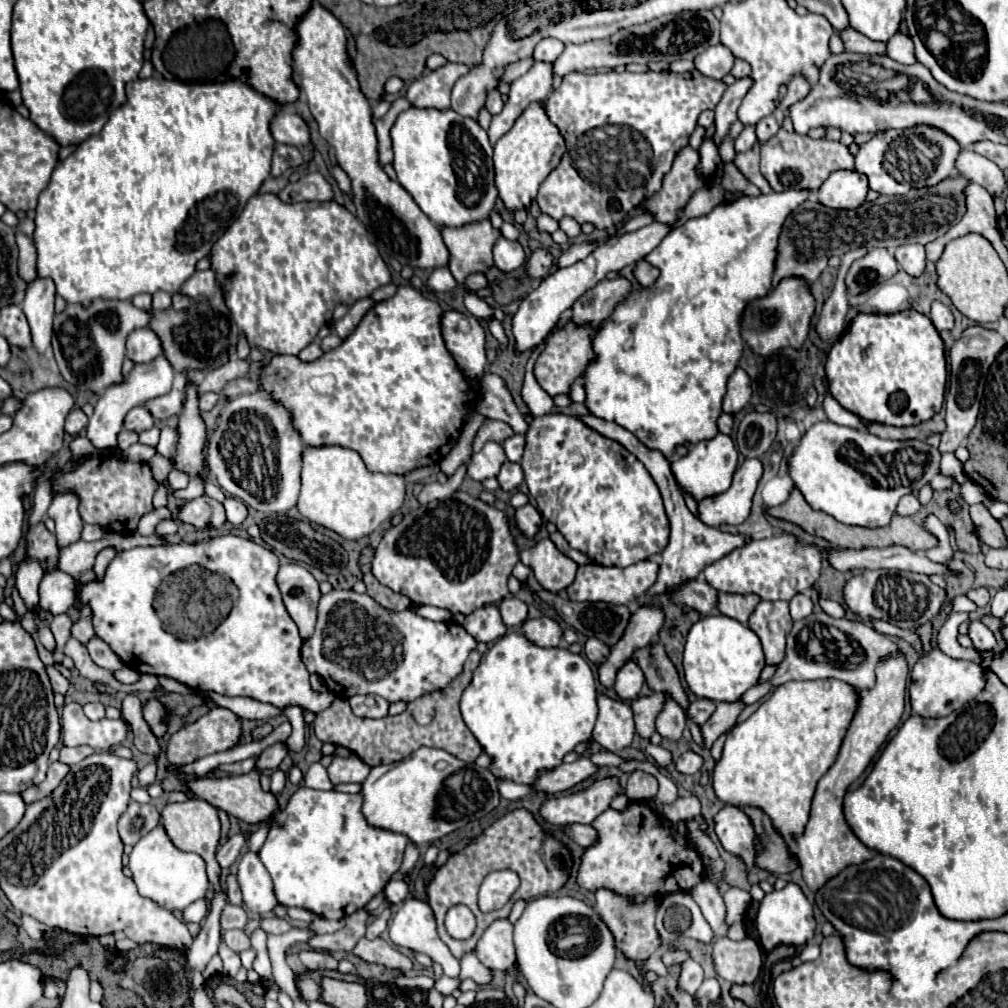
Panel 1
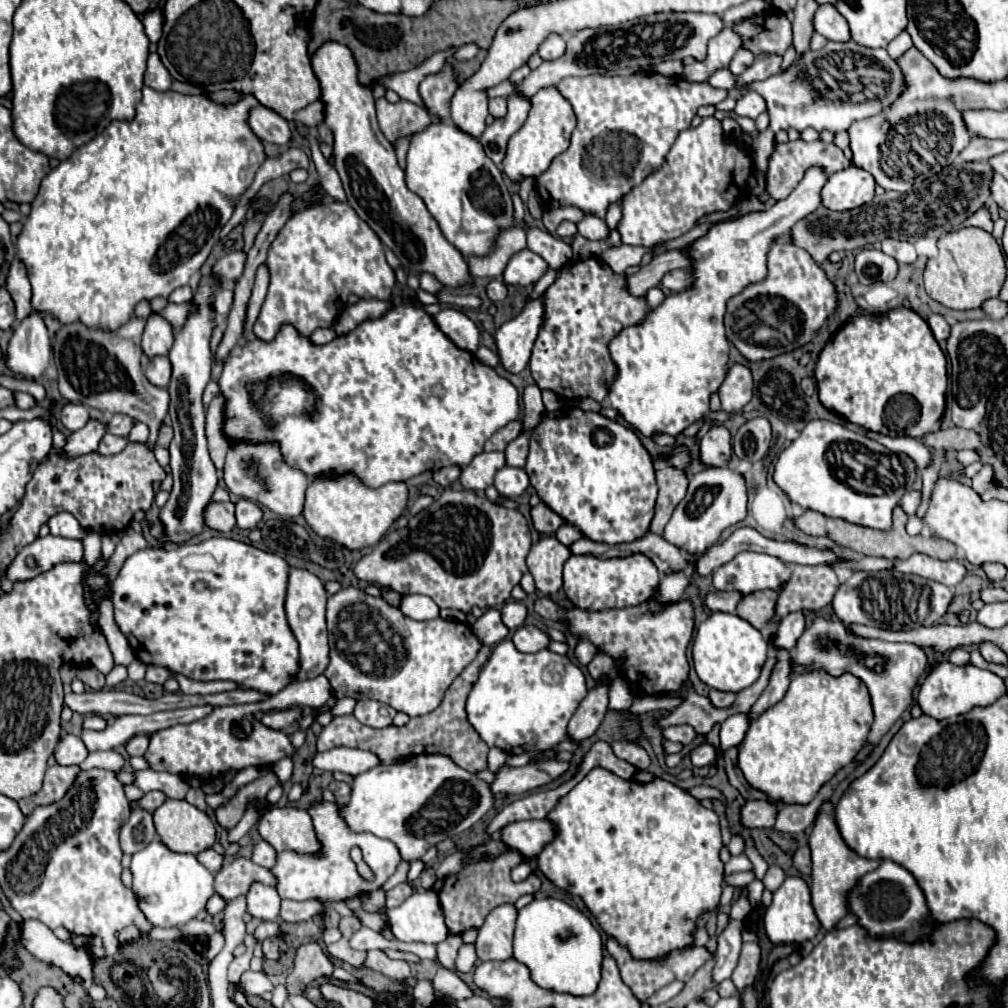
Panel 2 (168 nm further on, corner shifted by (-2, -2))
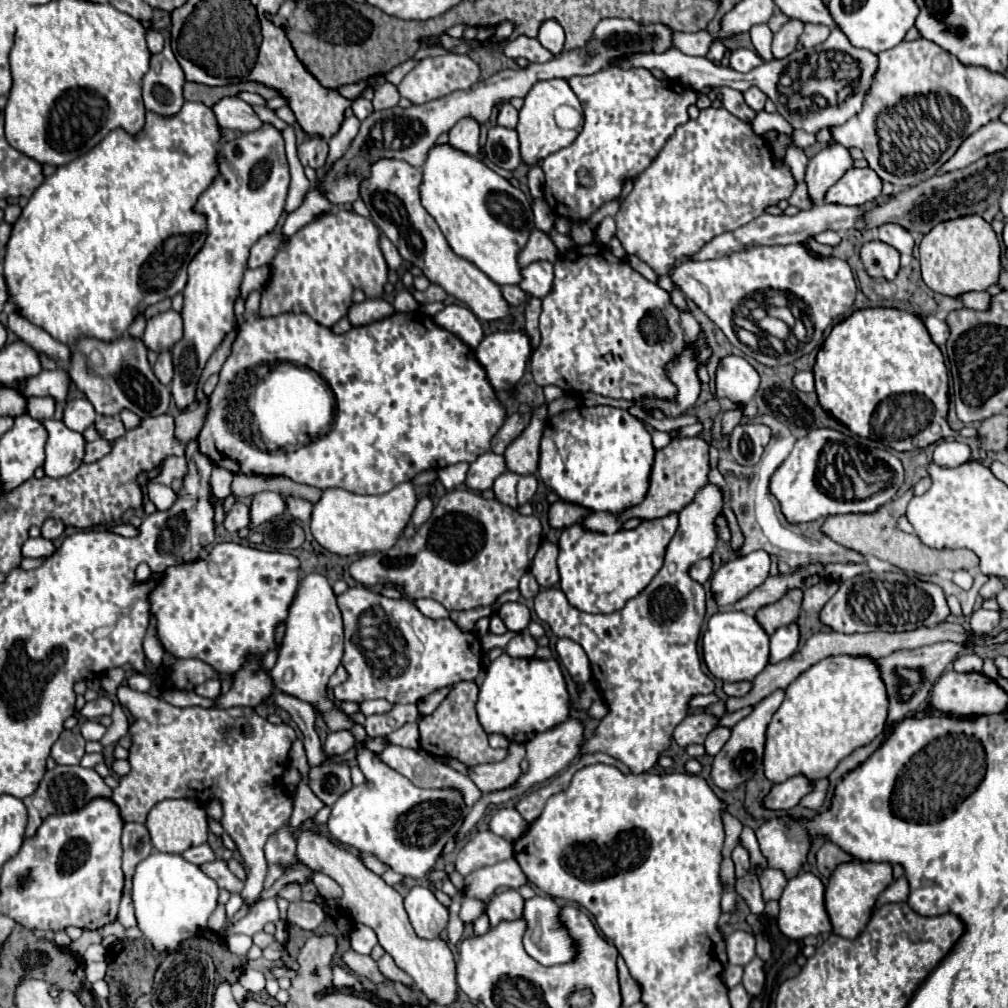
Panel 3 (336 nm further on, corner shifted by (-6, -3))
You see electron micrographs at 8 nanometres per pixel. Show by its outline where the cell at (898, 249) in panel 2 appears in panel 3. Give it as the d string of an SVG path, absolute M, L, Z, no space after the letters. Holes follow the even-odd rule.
M884 223L882 227L878 227L878 239L896 247L900 253L912 255L914 239L904 227L898 227L896 223Z

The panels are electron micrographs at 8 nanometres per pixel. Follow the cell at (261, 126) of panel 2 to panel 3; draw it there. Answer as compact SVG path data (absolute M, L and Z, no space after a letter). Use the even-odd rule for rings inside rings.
M224 97L210 107L214 111L216 123L226 129L238 129L238 131L254 131L262 125L262 121L256 117L252 107L244 103L238 97Z

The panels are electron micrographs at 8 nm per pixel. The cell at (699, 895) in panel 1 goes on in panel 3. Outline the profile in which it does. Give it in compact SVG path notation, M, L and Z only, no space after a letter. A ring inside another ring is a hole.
M734 931L728 939L726 939L726 951L728 951L728 961L732 965L746 965L750 963L750 959L756 957L756 949L754 949L754 935L746 933L746 931Z

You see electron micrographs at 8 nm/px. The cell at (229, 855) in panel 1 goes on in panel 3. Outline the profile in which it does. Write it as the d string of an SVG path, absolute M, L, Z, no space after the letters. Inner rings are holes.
M198 845L198 847L190 847L190 849L186 849L184 853L182 853L182 857L186 859L186 861L190 861L190 863L194 863L194 865L202 865L202 863L206 863L206 861L214 861L216 857L214 857L214 851L210 849L210 845Z

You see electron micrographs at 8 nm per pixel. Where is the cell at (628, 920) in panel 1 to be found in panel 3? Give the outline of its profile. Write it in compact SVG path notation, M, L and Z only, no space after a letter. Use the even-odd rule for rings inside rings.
M620 957L618 959L618 975L620 975L620 991L622 991L622 1005L628 1007L628 1005L634 1005L640 1001L640 987L638 983L630 977L628 973L628 967L624 963L624 959Z

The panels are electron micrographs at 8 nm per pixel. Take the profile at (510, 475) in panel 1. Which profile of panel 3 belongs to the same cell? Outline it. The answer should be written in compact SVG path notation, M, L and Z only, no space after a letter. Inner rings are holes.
M534 475L520 477L520 481L516 483L516 507L528 503L528 501L534 497L536 487L538 487L538 481L536 481Z

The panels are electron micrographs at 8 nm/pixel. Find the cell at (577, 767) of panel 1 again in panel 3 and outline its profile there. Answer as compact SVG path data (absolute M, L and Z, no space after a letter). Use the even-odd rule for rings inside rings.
M510 743L510 755L498 763L482 763L478 767L466 767L468 777L476 783L482 793L510 787L520 775L520 764L526 756L525 745Z

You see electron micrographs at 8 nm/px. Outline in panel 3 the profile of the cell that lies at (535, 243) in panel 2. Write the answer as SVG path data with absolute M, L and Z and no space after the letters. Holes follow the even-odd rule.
M536 199L532 203L532 209L534 209L536 229L548 233L552 229L552 225L554 225L554 211L550 211L550 207L548 207L548 203L544 199Z

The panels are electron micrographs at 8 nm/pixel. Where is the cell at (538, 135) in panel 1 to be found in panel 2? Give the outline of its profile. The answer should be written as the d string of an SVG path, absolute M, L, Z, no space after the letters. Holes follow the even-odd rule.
M542 88L530 100L532 100L532 110L524 126L508 140L506 156L502 162L502 170L512 182L522 182L524 178L542 176L550 168L550 162L558 154L568 150L570 134L576 126L576 118L574 118L570 102L562 98L562 94L556 88Z

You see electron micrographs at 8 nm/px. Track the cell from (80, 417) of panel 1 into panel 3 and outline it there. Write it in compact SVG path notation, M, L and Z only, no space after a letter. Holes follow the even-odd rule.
M70 399L64 407L64 425L72 431L82 433L94 423L96 411L88 399Z

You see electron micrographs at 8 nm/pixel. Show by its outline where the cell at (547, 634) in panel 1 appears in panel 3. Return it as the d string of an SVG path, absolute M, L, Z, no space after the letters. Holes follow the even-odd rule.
M520 633L514 639L510 639L506 645L506 653L510 657L532 657L536 649L538 649L536 639L530 633Z

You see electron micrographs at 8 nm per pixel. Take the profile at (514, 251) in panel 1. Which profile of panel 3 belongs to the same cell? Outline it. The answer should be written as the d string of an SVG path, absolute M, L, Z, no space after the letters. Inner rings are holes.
M538 261L522 269L520 289L532 297L544 299L552 291L552 283L554 283L554 269L546 261Z

